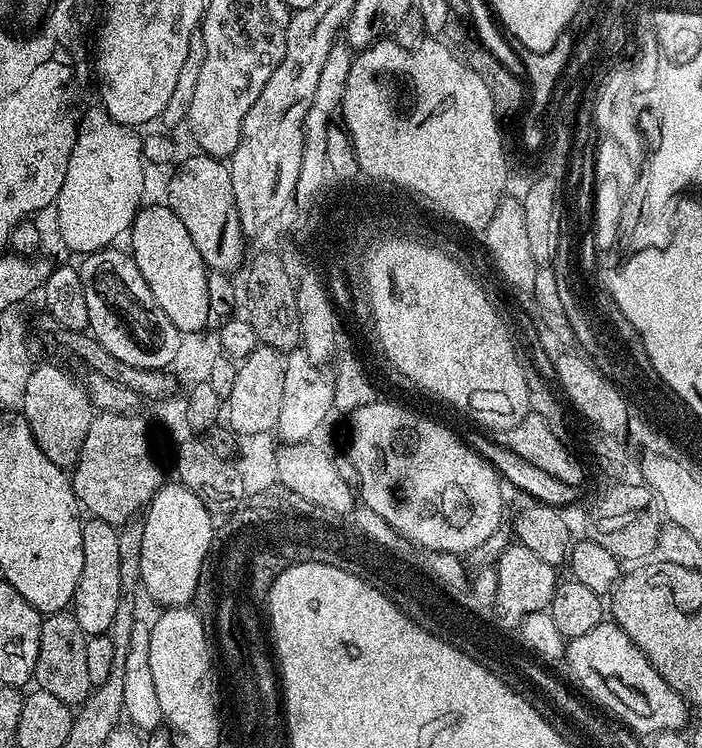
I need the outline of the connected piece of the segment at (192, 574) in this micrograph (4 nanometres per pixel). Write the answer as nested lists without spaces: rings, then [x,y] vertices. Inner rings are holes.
[[[165,482],[161,484],[143,513],[140,582],[143,591],[148,591],[149,598],[157,600],[157,602],[152,601],[157,605],[188,606],[196,599],[196,588],[205,571],[201,557],[204,556],[204,549],[208,548],[209,539],[208,517],[204,515],[205,508],[202,508],[201,505],[202,501],[195,494],[190,494],[190,490],[186,490],[186,486],[182,486],[179,482]]]

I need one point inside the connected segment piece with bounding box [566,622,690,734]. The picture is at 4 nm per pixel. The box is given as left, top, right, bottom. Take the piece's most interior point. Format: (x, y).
(607, 663)

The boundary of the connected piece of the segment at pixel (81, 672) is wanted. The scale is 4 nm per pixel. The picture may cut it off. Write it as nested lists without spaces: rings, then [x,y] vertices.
[[[71,611],[50,612],[41,619],[40,641],[38,642],[38,662],[36,663],[35,683],[42,690],[62,698],[69,706],[79,706],[88,699],[94,686],[90,674],[86,674],[86,642],[82,626],[78,626]]]

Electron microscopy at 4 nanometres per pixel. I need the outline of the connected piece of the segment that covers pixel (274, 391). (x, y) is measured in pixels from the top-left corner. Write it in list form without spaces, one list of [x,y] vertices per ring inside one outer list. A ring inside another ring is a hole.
[[[257,346],[254,354],[239,361],[234,374],[234,386],[223,409],[222,416],[227,427],[231,428],[237,437],[248,435],[263,437],[264,432],[271,433],[278,422],[278,414],[282,410],[282,382],[284,381],[285,357],[275,348]]]

